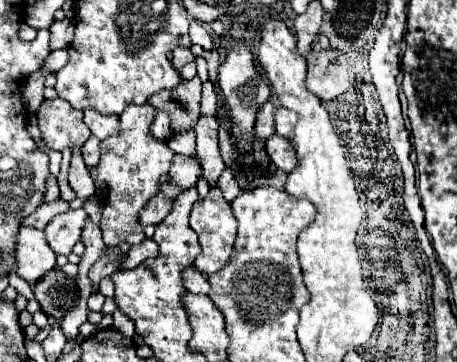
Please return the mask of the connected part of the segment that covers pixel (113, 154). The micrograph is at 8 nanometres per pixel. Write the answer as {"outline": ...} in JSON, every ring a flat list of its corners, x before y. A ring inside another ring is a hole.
{"outline":[[129,105,121,117,121,133,101,141,101,159,99,165,89,169,91,179,103,181,109,185,109,193,103,203,103,217,101,217,101,233,107,245,125,243,141,243,145,239,143,227,139,225,139,211,141,207,159,193,159,179,167,175,173,159,173,151,167,143,161,143,149,135,149,127,155,117,155,109,145,105]]}

